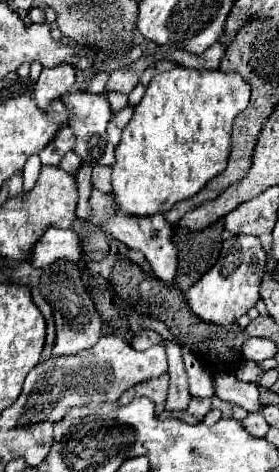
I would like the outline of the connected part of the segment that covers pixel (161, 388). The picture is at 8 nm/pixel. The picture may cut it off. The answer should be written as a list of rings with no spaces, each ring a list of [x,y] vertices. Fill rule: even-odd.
[[[168,373],[126,389],[126,393],[118,399],[118,403],[128,405],[134,397],[148,397],[150,401],[156,403],[156,413],[162,413],[164,403],[166,403],[166,395],[168,395]]]

